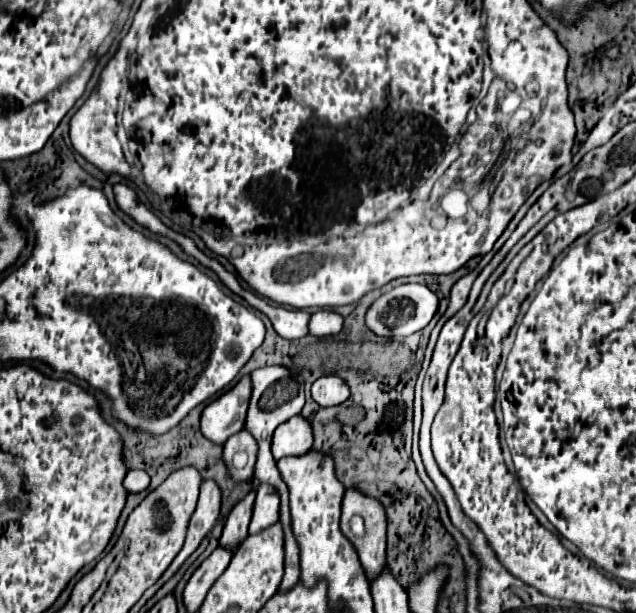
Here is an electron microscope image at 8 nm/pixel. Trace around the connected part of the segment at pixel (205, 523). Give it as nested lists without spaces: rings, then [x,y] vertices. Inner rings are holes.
[[[204,480],[202,486],[200,486],[200,500],[198,500],[196,512],[190,518],[184,548],[178,552],[178,554],[184,554],[184,560],[200,546],[204,536],[216,524],[218,514],[220,514],[220,500],[222,500],[220,486],[214,480]]]

